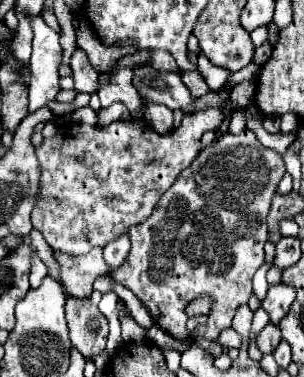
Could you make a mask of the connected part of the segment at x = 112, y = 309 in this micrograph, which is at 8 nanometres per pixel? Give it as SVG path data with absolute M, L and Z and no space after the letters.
M108 292L102 296L100 304L98 304L100 312L106 316L108 326L110 326L110 336L108 336L108 354L114 356L114 352L120 346L120 314L118 314L118 296L114 292Z

